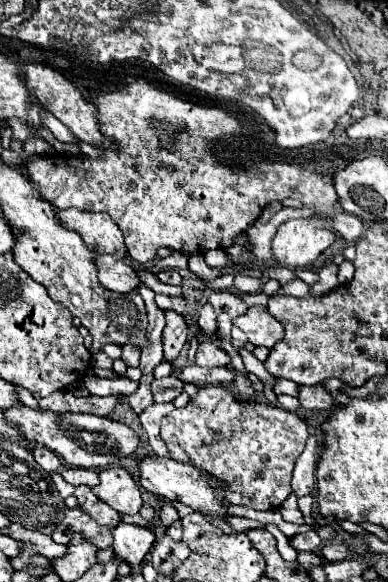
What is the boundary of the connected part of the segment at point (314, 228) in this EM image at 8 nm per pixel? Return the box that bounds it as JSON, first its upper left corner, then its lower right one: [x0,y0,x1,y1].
[273,218,335,270]

